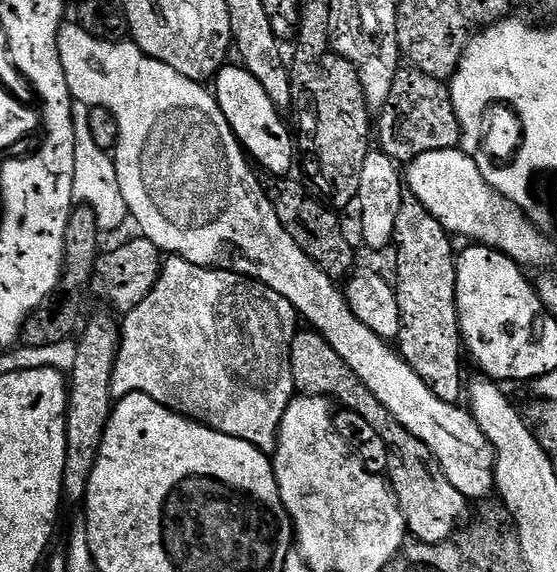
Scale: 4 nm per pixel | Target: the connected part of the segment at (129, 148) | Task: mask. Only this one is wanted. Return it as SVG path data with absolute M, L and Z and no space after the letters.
M63 22L62 28L58 31L58 52L60 53L60 65L64 65L64 81L68 81L70 97L74 102L83 103L91 108L103 107L112 113L112 117L116 117L118 144L114 146L112 152L112 158L116 165L116 177L120 181L120 189L124 193L124 201L130 210L129 218L133 222L134 219L138 222L138 227L142 230L139 232L141 232L144 238L155 243L158 250L167 256L187 259L188 261L192 261L192 265L216 267L219 271L234 271L238 275L249 275L250 278L256 279L258 282L268 285L272 289L276 289L276 293L280 293L280 297L288 300L294 306L294 310L298 312L299 316L305 322L307 319L310 322L307 324L313 330L317 331L318 334L325 337L328 345L332 345L332 349L336 349L336 353L340 353L340 357L344 357L344 361L352 369L352 373L356 373L356 377L360 377L360 381L364 381L364 385L368 385L368 389L372 389L372 393L378 398L380 403L408 429L408 433L412 433L421 443L428 445L428 449L436 457L440 469L444 469L444 477L448 477L448 481L452 481L452 485L456 485L456 489L460 489L460 493L467 501L486 499L490 494L493 496L496 491L496 482L494 480L494 460L496 456L494 454L494 447L480 429L478 422L476 422L473 415L470 414L465 406L456 403L445 403L436 398L432 393L432 389L428 389L428 385L424 385L424 381L420 381L420 377L416 377L414 370L402 360L397 350L387 340L380 338L376 333L372 333L372 329L368 329L368 325L364 325L364 321L360 321L354 316L352 309L346 303L346 296L340 290L339 284L335 280L329 279L307 257L304 249L300 249L300 245L296 245L296 241L292 241L292 237L284 229L280 217L276 217L274 208L270 205L270 198L266 196L266 188L263 180L261 178L258 180L254 176L255 168L252 166L251 160L248 158L242 144L234 136L234 130L228 125L228 121L220 109L217 98L209 90L206 92L202 88L205 86L199 80L184 77L180 73L176 73L176 69L171 69L170 66L164 65L164 61L156 61L152 57L145 55L133 41L107 41L105 39L97 39L89 35L82 28L81 22L70 22Z

